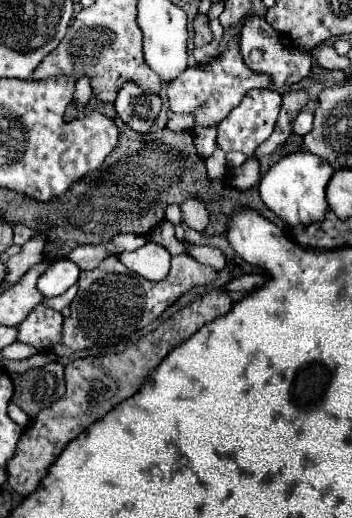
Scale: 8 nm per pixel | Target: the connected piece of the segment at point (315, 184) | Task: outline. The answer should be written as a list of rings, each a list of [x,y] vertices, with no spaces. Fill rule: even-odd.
[[[297,151],[285,155],[267,171],[267,175],[259,183],[259,193],[263,203],[281,219],[285,219],[289,227],[309,225],[325,217],[325,211],[329,207],[325,199],[325,187],[331,175],[333,169],[327,165],[327,161],[321,161],[321,157],[313,157],[313,153]]]

